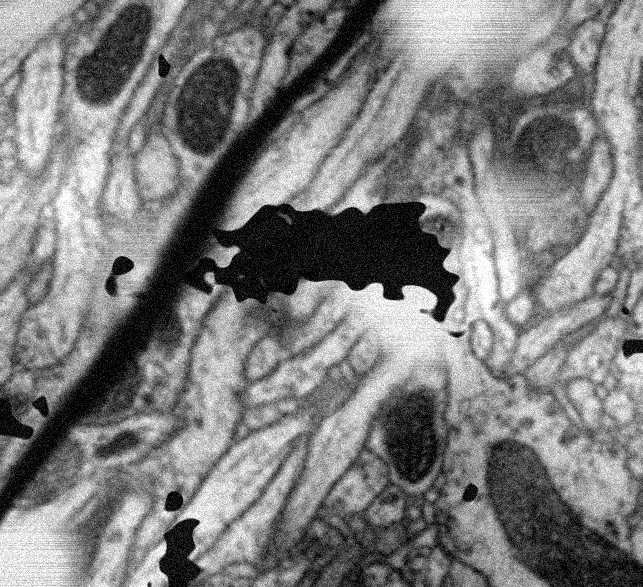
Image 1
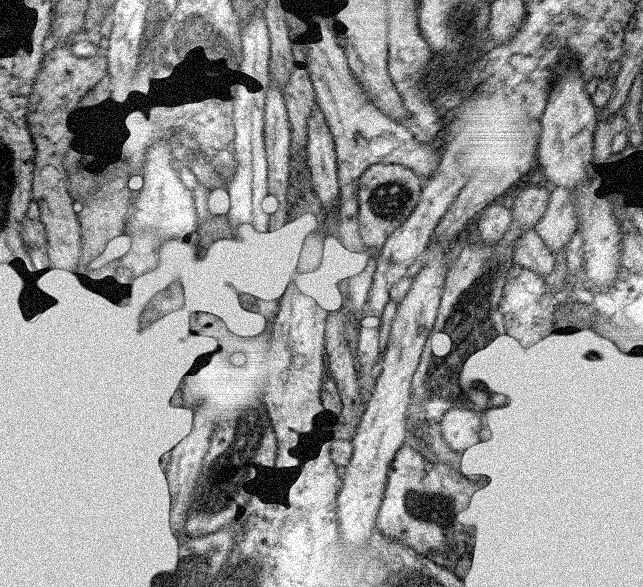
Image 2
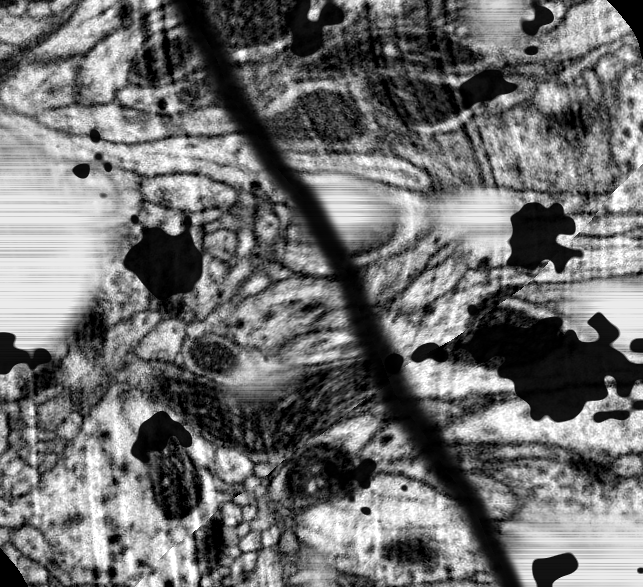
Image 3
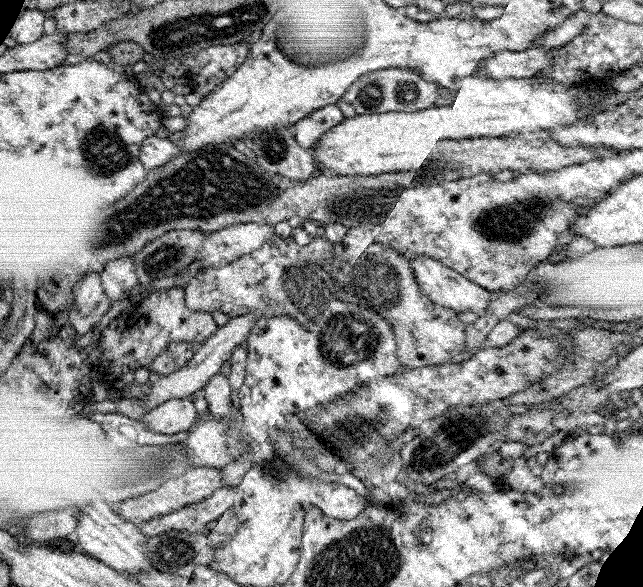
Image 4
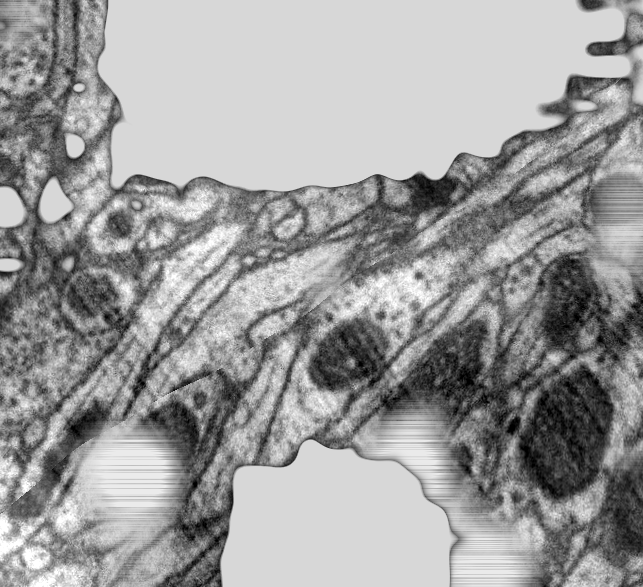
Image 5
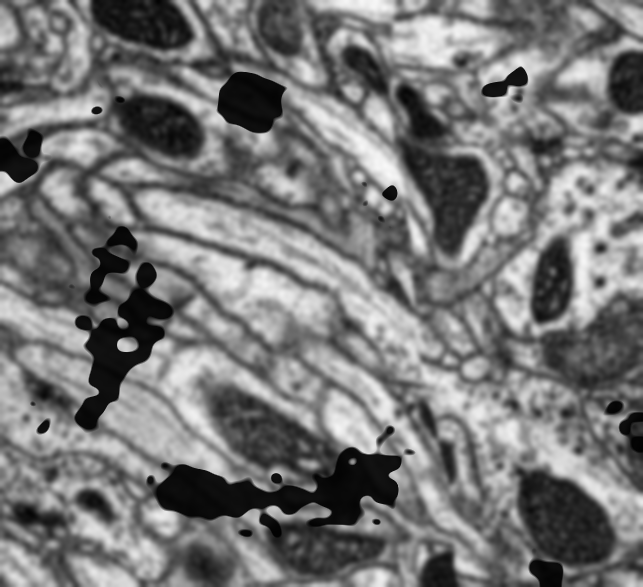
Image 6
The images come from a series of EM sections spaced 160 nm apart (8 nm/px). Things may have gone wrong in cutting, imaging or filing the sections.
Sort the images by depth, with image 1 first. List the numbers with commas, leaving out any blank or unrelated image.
1, 2, 6, 5, 3, 4

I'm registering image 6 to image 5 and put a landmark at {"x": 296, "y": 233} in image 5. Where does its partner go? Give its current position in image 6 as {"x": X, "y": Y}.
{"x": 373, "y": 210}

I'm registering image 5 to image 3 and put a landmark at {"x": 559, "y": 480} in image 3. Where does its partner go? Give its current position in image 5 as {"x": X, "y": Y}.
{"x": 57, "y": 387}

